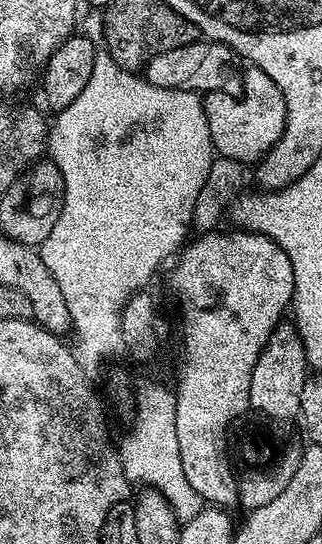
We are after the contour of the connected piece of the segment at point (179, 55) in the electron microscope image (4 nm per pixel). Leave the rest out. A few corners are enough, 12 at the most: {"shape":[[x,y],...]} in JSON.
{"shape":[[195,41],[154,55],[146,82],[160,89],[242,94],[226,43]]}

